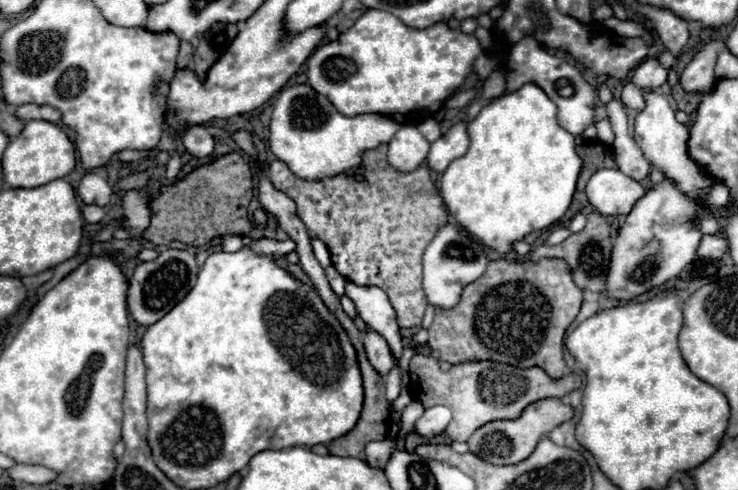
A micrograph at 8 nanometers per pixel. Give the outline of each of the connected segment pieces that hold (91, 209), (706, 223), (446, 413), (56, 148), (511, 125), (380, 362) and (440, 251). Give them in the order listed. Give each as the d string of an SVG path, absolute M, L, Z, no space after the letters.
M84 206L82 216L84 216L84 220L88 224L98 224L104 218L104 208L100 208L100 206Z
M702 218L700 220L700 230L704 232L704 234L718 234L718 232L722 232L722 224L716 220L716 218Z
M432 406L432 408L428 408L428 410L422 414L422 418L416 422L416 432L418 432L420 436L432 438L432 436L444 432L450 420L452 420L452 412L450 412L446 406Z
M30 120L24 130L12 138L2 156L4 184L10 188L36 188L66 176L76 166L76 150L66 132L46 120Z
M524 84L516 92L502 94L488 102L480 114L468 122L468 152L444 170L440 194L448 212L482 244L508 252L516 240L522 240L532 230L542 230L558 222L572 202L582 160L576 154L574 136L556 122L556 104L546 96L538 84Z
M366 330L364 332L364 348L368 354L370 364L382 374L386 376L390 372L390 368L394 366L394 358L392 352L388 348L388 342L374 330Z
M444 224L424 252L424 292L428 304L442 306L442 308L452 308L454 304L458 304L462 288L474 282L476 278L480 278L488 262L490 260L484 248L476 240L462 234L458 226Z

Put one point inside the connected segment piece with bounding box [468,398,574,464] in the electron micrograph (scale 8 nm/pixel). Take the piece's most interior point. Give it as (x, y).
(503, 441)

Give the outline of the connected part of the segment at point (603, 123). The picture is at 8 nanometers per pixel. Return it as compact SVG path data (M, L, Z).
M608 118L603 119L595 123L597 129L597 140L602 144L612 145L614 139L609 139L609 120Z

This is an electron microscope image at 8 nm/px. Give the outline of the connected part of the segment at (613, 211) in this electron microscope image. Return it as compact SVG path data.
M614 168L594 172L586 184L588 202L604 216L628 214L644 192L636 180Z

